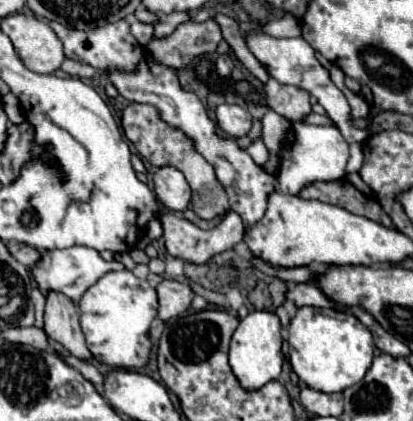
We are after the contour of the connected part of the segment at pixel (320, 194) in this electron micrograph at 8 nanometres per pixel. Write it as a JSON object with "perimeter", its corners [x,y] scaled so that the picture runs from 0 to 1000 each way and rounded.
{"perimeter":[[[821,425],[821,430],[768,430],[743,439],[738,449],[729,449],[724,458],[734,473],[768,473],[768,477],[787,477],[801,487],[821,487],[831,496],[840,496],[845,506],[860,511],[879,511],[898,525],[913,525],[942,544],[956,544],[952,525],[942,520],[942,511],[927,501],[927,492],[913,482],[913,473],[879,463],[874,454],[864,454],[845,430]]]}

